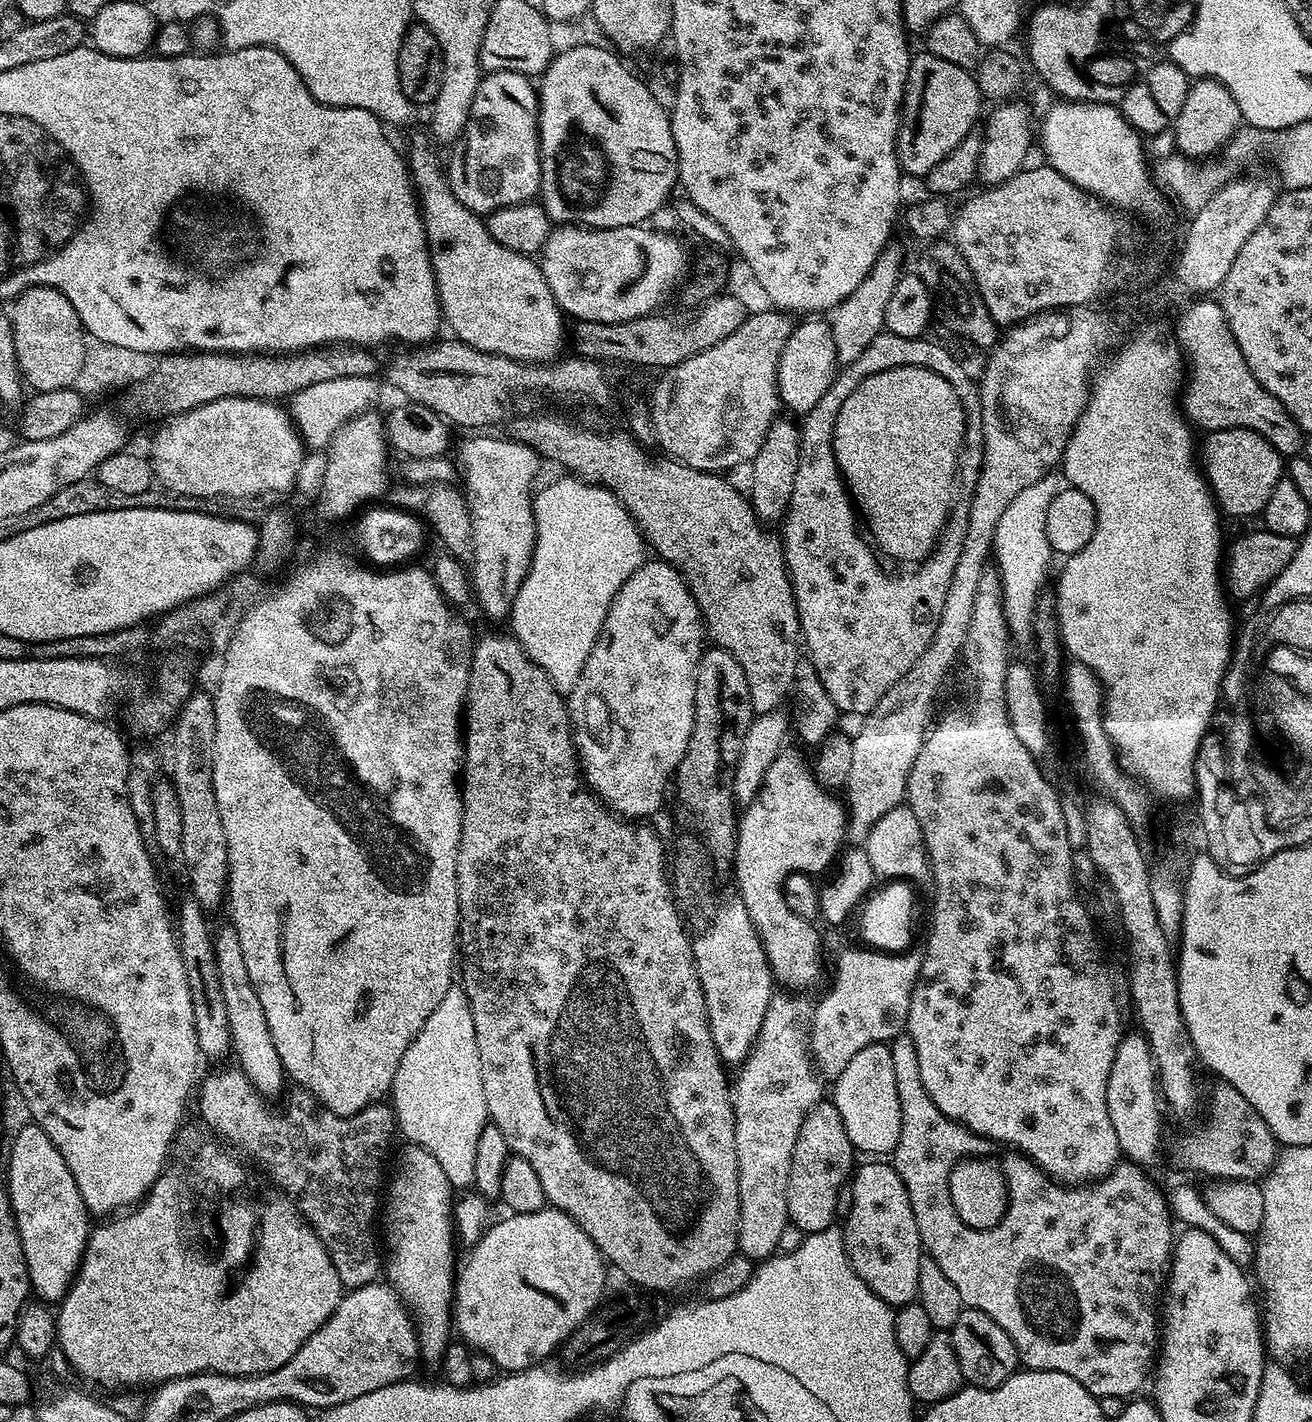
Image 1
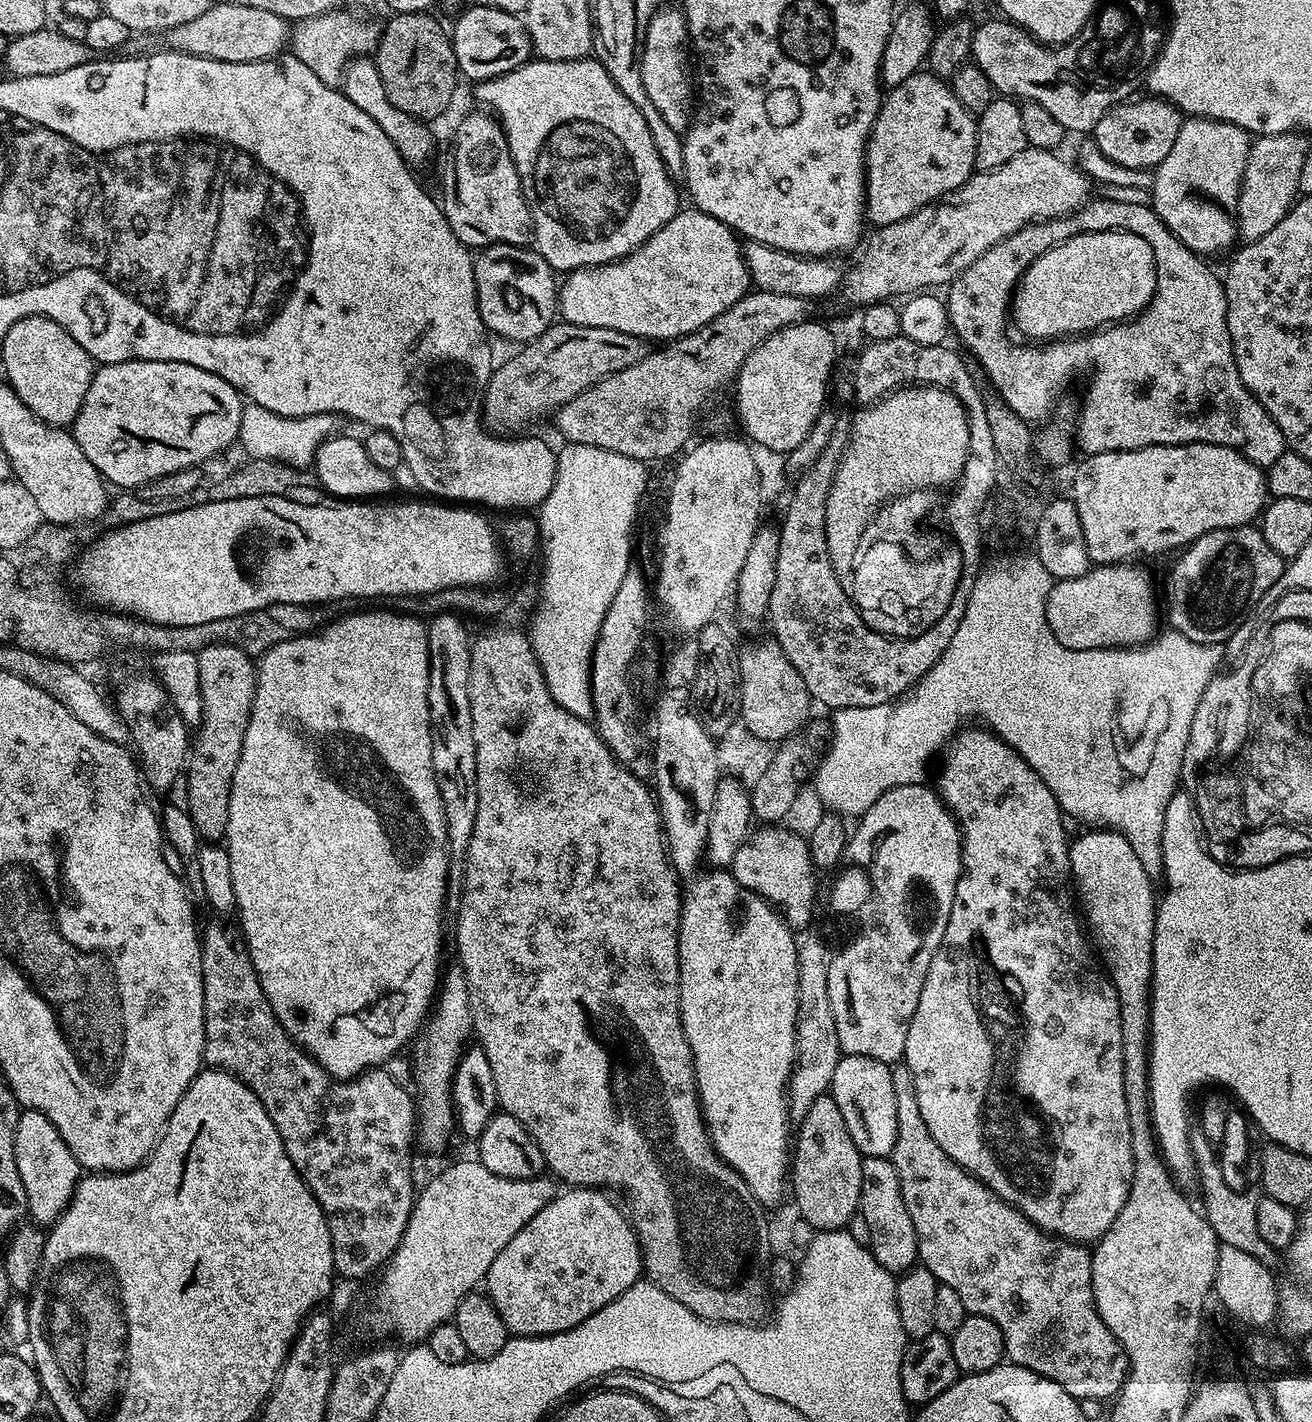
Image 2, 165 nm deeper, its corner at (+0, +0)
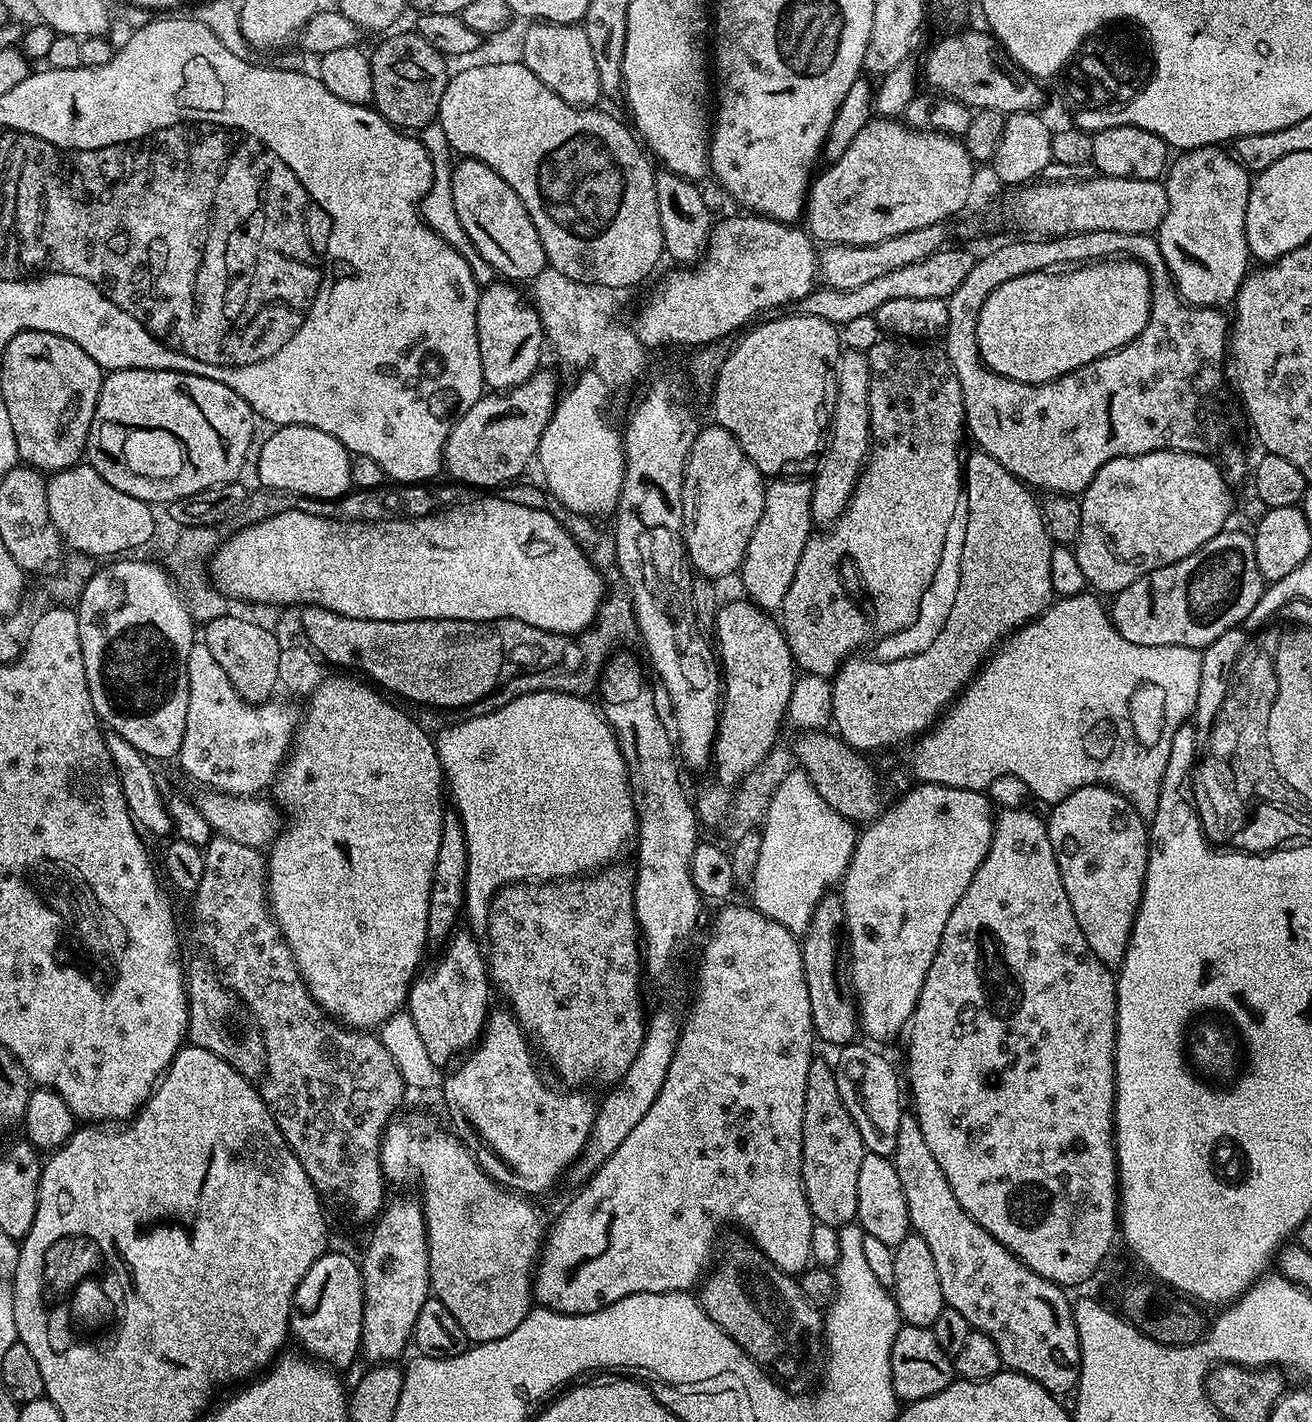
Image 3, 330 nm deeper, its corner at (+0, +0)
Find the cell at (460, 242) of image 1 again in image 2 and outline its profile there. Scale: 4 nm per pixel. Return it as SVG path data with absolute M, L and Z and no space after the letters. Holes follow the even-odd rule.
M362 55L349 60L348 65L344 67L342 91L346 98L350 98L350 102L354 102L354 106L358 106L358 110L366 110L369 121L384 131L385 138L393 144L389 145L402 154L409 166L416 166L419 160L424 160L431 154L432 132L428 129L431 127L425 121L416 120L410 114L398 110L398 106L390 102L382 86L382 74L378 74L376 69L375 59Z

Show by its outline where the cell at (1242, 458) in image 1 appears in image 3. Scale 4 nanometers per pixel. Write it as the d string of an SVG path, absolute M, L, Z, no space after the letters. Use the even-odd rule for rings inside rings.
M1147 452L1141 456L1114 458L1094 474L1090 486L1079 497L1082 526L1074 545L1078 566L1087 580L1087 587L1097 593L1121 592L1130 582L1148 576L1167 564L1194 554L1210 538L1225 531L1232 512L1230 481L1216 464L1204 454L1194 452Z

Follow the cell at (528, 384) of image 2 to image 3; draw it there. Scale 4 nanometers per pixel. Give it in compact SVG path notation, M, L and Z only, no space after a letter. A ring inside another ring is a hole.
M538 370L517 388L481 395L480 400L456 421L444 447L444 468L453 476L453 481L484 488L480 490L496 490L519 479L528 463L537 459L540 439L558 399L556 376L544 371Z

